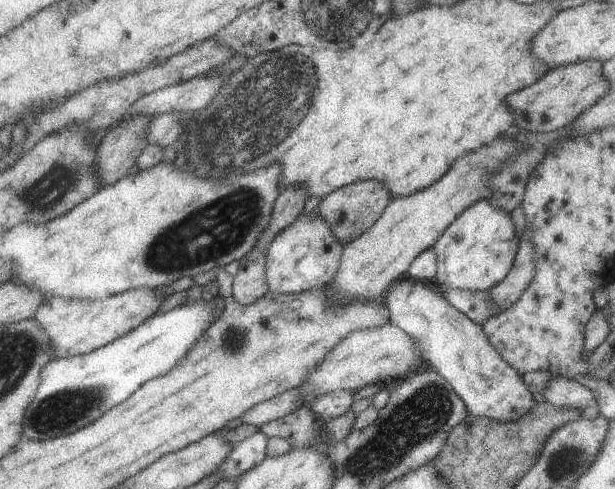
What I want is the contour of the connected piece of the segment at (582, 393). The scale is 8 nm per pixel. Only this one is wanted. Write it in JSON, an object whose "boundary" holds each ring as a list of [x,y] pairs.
{"boundary":[[[549,377],[542,395],[545,401],[556,407],[571,407],[579,410],[593,404],[593,393],[586,387],[565,377]]]}

